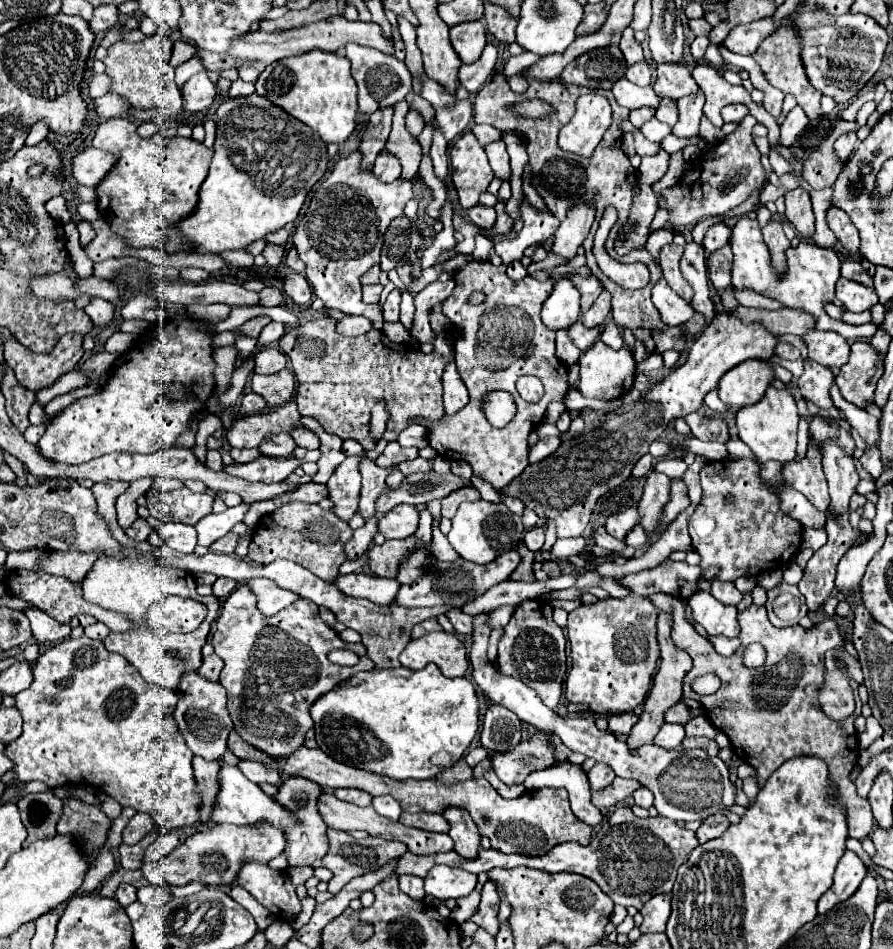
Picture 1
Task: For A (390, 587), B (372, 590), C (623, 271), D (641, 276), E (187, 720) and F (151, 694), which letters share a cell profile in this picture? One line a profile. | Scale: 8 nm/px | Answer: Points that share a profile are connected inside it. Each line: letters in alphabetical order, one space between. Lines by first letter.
A B
C D
E
F

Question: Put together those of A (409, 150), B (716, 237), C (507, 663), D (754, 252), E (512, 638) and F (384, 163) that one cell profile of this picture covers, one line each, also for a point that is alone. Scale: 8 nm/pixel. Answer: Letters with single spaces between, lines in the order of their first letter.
A
B
C E
D
F

